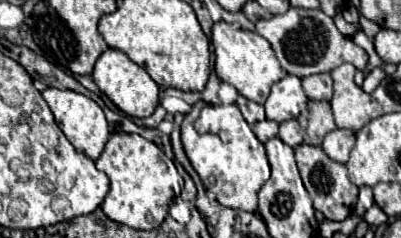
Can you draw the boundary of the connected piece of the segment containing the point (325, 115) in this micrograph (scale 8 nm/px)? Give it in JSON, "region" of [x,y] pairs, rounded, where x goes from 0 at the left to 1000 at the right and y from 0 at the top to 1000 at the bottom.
{"region":[[[773,424],[768,454],[743,487],[741,504],[753,534],[761,534],[778,609],[798,609],[808,567],[838,542],[818,424]]]}

